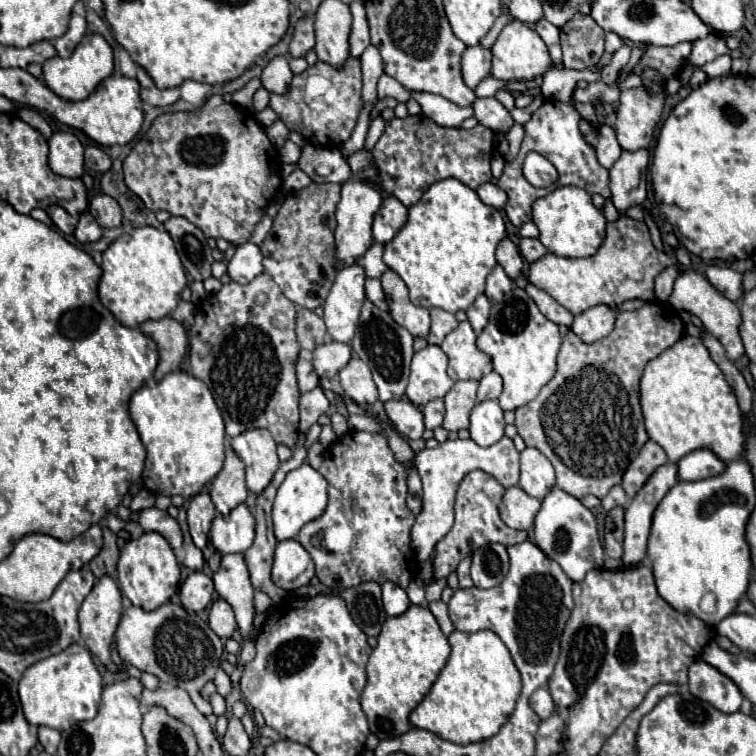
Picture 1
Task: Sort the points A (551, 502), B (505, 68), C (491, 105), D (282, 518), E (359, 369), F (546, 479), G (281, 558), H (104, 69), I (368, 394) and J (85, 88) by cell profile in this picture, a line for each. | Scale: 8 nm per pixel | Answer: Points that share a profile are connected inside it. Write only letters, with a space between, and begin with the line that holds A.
A
B
C
D
E I
F
G
H J

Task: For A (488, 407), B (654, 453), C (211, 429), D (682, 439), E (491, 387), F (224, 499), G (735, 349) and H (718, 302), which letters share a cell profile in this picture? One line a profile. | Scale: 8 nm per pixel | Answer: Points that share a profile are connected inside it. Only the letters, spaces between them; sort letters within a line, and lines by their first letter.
A
B
C
D
E
F
G H

